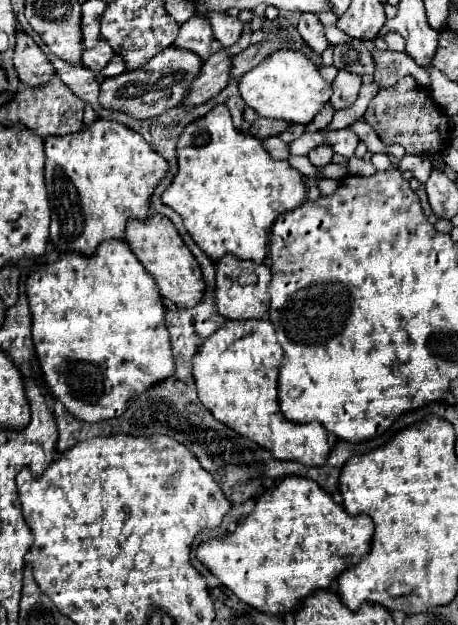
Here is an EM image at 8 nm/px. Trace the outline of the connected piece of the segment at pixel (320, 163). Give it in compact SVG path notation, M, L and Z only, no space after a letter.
M316 147L308 153L308 159L312 161L314 167L326 167L332 161L332 155L334 151L330 151L328 147Z

